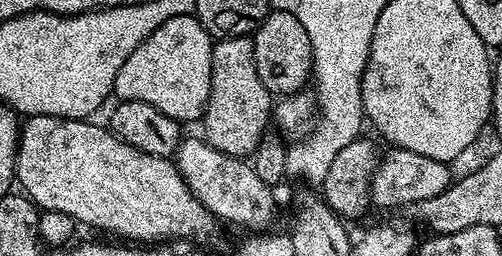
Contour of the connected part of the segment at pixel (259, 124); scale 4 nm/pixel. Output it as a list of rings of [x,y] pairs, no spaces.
[[[231,35],[228,39],[217,38],[212,45],[212,84],[210,85],[210,97],[204,106],[202,124],[204,132],[202,138],[214,149],[218,149],[227,155],[248,157],[260,146],[260,140],[264,138],[267,125],[274,115],[274,96],[272,92],[262,85],[258,77],[258,69],[254,65],[254,45],[251,38],[246,35]]]

